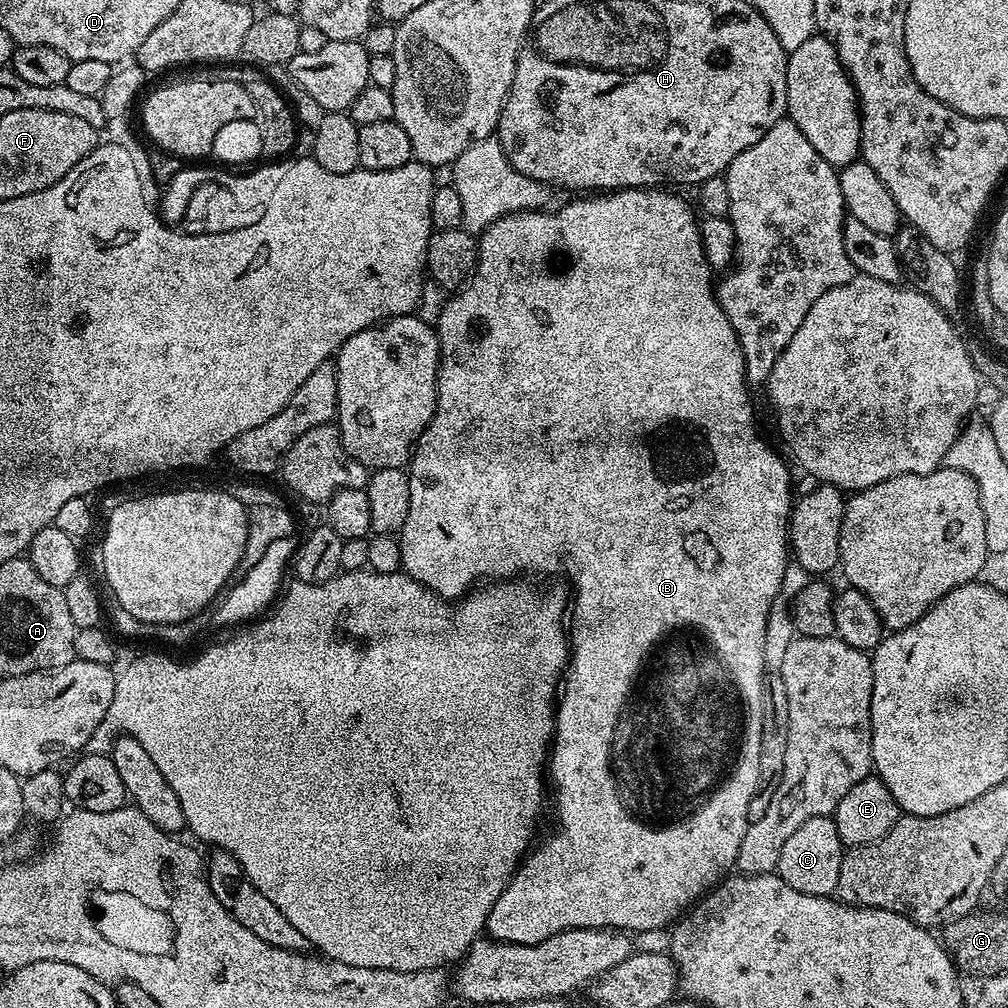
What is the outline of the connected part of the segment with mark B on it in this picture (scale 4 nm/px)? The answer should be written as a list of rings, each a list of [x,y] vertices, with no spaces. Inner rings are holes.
[[[659,187],[621,188],[608,190],[603,194],[588,194],[583,198],[576,198],[580,200],[566,205],[565,208],[558,209],[557,212],[548,212],[549,210],[515,212],[506,218],[498,218],[498,222],[494,222],[484,232],[479,233],[480,256],[476,260],[476,270],[473,272],[471,280],[455,294],[447,297],[442,314],[434,325],[436,337],[440,340],[440,369],[436,379],[436,412],[430,418],[424,433],[417,438],[406,465],[408,481],[410,482],[410,511],[406,514],[406,522],[398,533],[400,549],[402,550],[401,569],[407,575],[415,578],[423,588],[428,588],[434,595],[441,596],[449,602],[455,602],[469,590],[475,589],[480,582],[476,580],[482,579],[483,576],[493,576],[491,579],[496,582],[508,582],[513,578],[524,578],[520,576],[556,576],[559,572],[565,572],[569,582],[572,583],[573,590],[576,591],[572,596],[572,604],[570,600],[570,659],[566,665],[566,675],[562,680],[562,691],[558,696],[556,726],[552,730],[552,743],[546,765],[546,776],[550,781],[550,800],[551,803],[552,800],[556,803],[556,824],[560,829],[557,830],[556,836],[546,837],[540,845],[537,843],[525,855],[524,859],[520,861],[516,873],[508,879],[508,885],[504,887],[502,894],[498,894],[498,902],[494,902],[486,925],[487,935],[493,940],[501,940],[511,944],[537,944],[554,934],[565,932],[571,928],[610,928],[623,930],[629,934],[639,934],[655,928],[667,929],[681,913],[691,908],[694,902],[699,901],[705,893],[725,879],[726,873],[729,871],[727,868],[731,869],[735,865],[736,855],[742,846],[742,838],[749,825],[746,810],[750,806],[750,798],[754,798],[754,794],[760,786],[762,710],[764,709],[764,681],[766,679],[764,666],[766,618],[770,614],[770,606],[782,586],[782,574],[786,574],[786,566],[790,562],[788,525],[794,503],[792,476],[788,473],[787,466],[784,465],[785,457],[783,455],[780,457],[766,441],[760,440],[760,432],[756,429],[756,416],[752,413],[752,396],[748,393],[750,385],[744,373],[742,350],[738,338],[734,334],[734,326],[730,326],[730,318],[726,318],[726,314],[716,297],[714,273],[706,262],[706,254],[700,237],[700,220],[693,205],[691,203],[688,205],[682,197],[675,196],[672,192],[675,191],[661,190]],[[672,624],[700,624],[700,628],[704,628],[704,632],[708,632],[708,636],[712,636],[712,640],[716,640],[716,648],[720,648],[724,660],[728,660],[728,664],[732,664],[732,668],[736,671],[736,680],[740,680],[740,688],[744,688],[744,700],[748,700],[748,744],[744,744],[744,760],[740,760],[740,768],[736,768],[736,776],[732,776],[732,784],[728,784],[728,788],[724,788],[724,792],[720,792],[720,796],[716,796],[716,800],[712,800],[712,804],[708,804],[708,808],[704,808],[704,812],[700,812],[700,816],[696,816],[696,820],[688,820],[688,824],[680,824],[680,828],[672,828],[672,832],[647,832],[645,828],[640,828],[640,824],[632,824],[632,820],[628,820],[628,816],[624,816],[624,812],[620,812],[620,804],[616,804],[616,796],[612,796],[612,784],[608,781],[608,768],[604,768],[604,759],[614,756],[612,740],[614,744],[618,736],[620,714],[624,711],[622,706],[624,688],[628,688],[628,680],[632,680],[632,672],[636,672],[636,664],[640,664],[640,656],[644,656],[644,648],[648,648],[648,644],[652,644],[652,640],[656,640],[656,636],[660,636],[660,632],[664,632],[664,628],[672,628]]]

